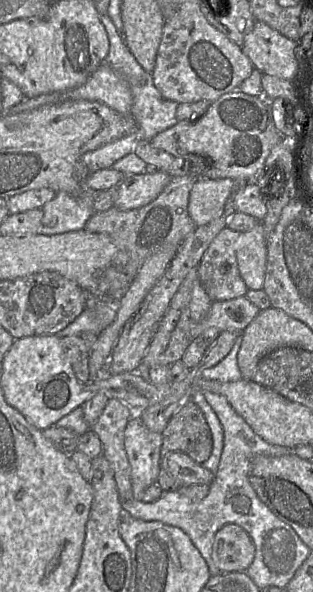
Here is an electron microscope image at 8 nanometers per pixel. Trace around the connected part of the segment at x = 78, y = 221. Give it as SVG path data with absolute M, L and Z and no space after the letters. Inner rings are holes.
M80 181L84 189L79 197L73 197L66 192L57 192L55 197L41 208L43 217L39 234L56 235L78 231L85 227L86 222L95 213L93 200L96 191L89 189L84 181Z

